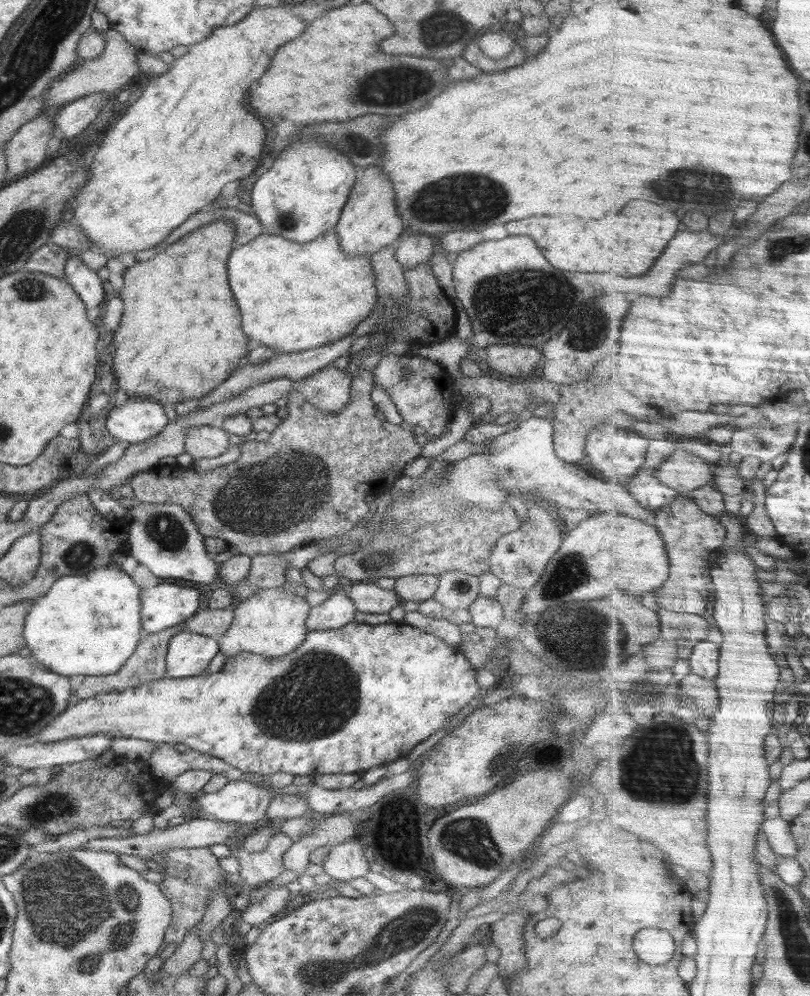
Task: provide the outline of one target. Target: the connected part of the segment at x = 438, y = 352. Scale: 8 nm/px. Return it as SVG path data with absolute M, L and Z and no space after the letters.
M446 336L440 342L432 342L426 345L412 344L411 352L432 362L437 362L446 369L454 379L463 377L459 364L469 353L469 344L456 336Z

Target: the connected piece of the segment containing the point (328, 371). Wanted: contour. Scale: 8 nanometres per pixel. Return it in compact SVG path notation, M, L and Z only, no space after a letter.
M333 364L325 366L310 376L292 381L292 390L299 392L310 404L326 413L342 410L350 402L351 375L338 370Z

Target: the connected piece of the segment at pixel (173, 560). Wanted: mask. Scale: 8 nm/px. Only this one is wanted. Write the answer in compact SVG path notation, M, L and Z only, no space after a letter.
M136 501L125 516L129 532L124 537L129 543L129 554L158 578L180 579L200 584L219 584L221 563L210 559L204 537L195 522L178 504L148 504Z

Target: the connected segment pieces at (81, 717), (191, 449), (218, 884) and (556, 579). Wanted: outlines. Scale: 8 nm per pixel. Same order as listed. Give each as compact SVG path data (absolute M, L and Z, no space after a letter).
M353 620L340 629L308 631L304 642L296 650L278 658L241 652L227 658L222 669L213 674L204 672L202 675L193 677L164 677L123 691L100 693L87 699L80 699L77 704L69 704L54 721L33 738L28 738L27 742L36 742L36 740L38 742L56 742L67 738L82 738L91 734L105 734L116 738L139 738L152 742L185 744L189 749L221 758L245 773L252 772L252 774L264 776L277 772L285 772L294 776L338 773L362 774L370 770L372 766L406 758L417 744L448 725L451 717L458 714L464 706L468 706L480 690L480 685L476 683L475 665L465 654L456 650L455 646L446 644L441 638L402 622L390 621L389 623L372 625Z
M217 424L190 426L186 432L185 452L192 459L215 458L224 455L231 447L230 434Z
M208 847L206 848L174 848L163 851L159 857L164 868L164 878L157 885L168 898L172 907L172 921L166 930L164 941L166 945L174 944L176 948L182 945L184 937L192 927L203 920L208 909L211 896L217 890L225 890L226 871L220 867L218 859Z
M604 513L598 516L590 516L588 520L582 520L574 530L565 526L563 528L563 541L560 543L558 552L550 559L546 566L544 575L536 582L532 589L526 591L523 598L521 613L525 623L536 625L542 611L547 611L550 606L560 606L572 600L598 600L604 596L612 594L644 594L644 592L654 592L662 588L662 584L670 578L669 550L666 540L662 538L660 530L644 520L626 516L626 514Z

